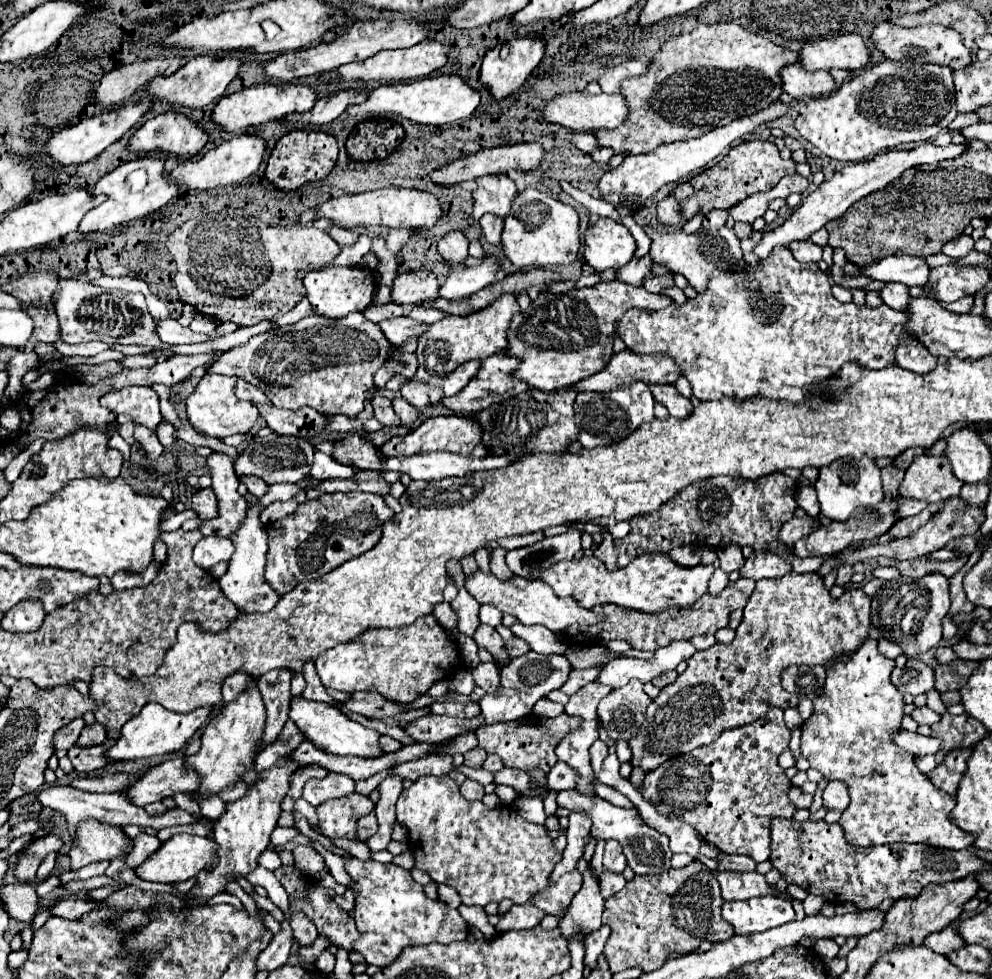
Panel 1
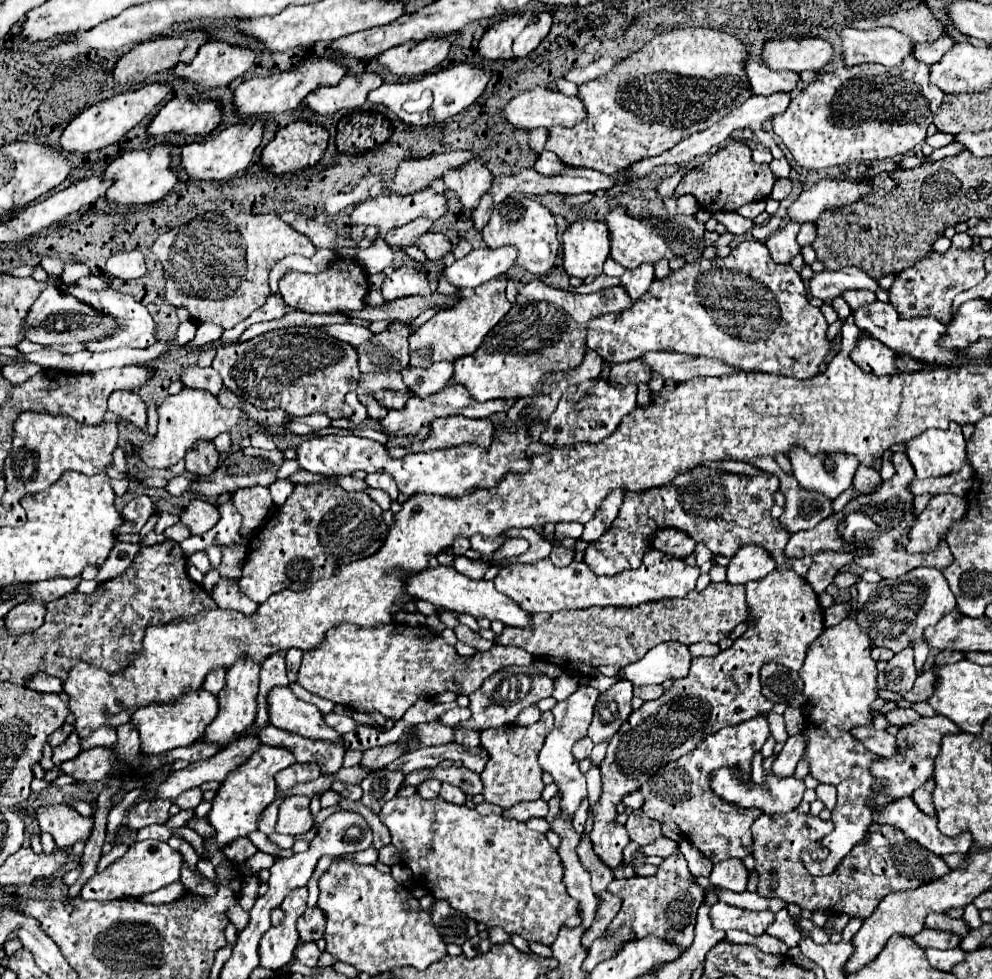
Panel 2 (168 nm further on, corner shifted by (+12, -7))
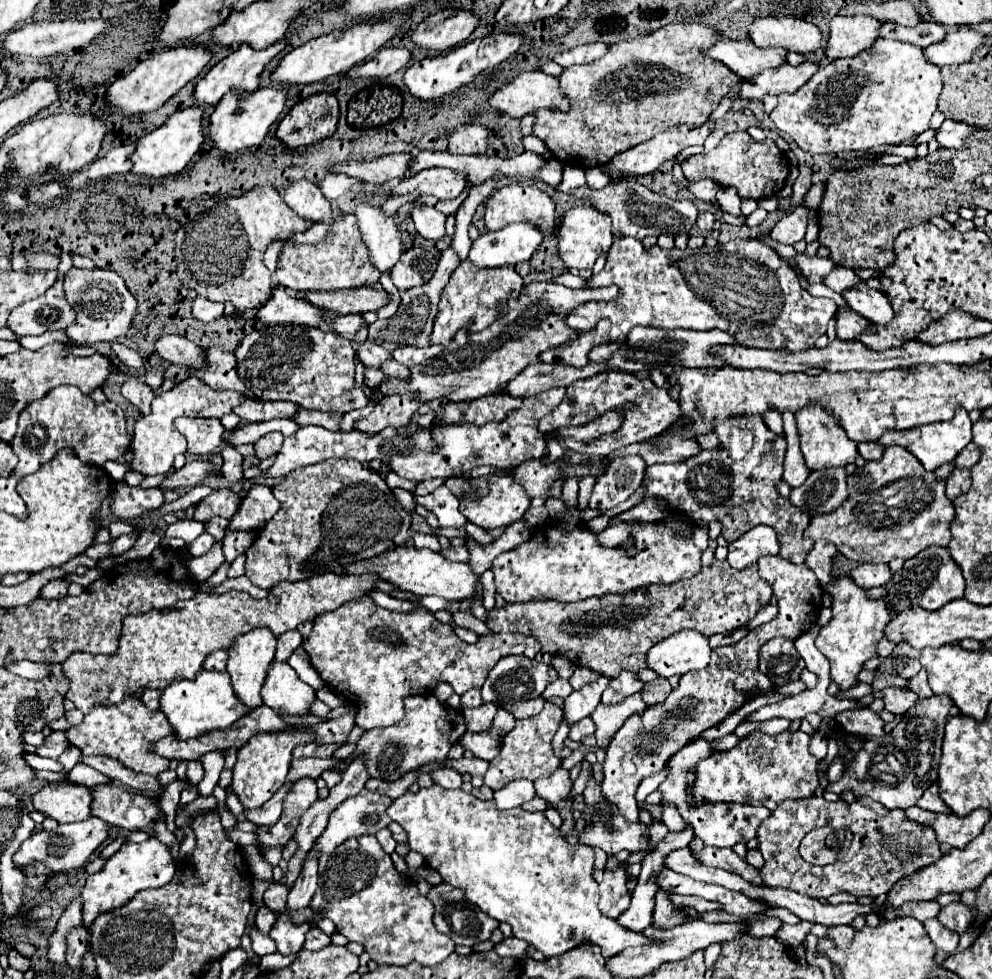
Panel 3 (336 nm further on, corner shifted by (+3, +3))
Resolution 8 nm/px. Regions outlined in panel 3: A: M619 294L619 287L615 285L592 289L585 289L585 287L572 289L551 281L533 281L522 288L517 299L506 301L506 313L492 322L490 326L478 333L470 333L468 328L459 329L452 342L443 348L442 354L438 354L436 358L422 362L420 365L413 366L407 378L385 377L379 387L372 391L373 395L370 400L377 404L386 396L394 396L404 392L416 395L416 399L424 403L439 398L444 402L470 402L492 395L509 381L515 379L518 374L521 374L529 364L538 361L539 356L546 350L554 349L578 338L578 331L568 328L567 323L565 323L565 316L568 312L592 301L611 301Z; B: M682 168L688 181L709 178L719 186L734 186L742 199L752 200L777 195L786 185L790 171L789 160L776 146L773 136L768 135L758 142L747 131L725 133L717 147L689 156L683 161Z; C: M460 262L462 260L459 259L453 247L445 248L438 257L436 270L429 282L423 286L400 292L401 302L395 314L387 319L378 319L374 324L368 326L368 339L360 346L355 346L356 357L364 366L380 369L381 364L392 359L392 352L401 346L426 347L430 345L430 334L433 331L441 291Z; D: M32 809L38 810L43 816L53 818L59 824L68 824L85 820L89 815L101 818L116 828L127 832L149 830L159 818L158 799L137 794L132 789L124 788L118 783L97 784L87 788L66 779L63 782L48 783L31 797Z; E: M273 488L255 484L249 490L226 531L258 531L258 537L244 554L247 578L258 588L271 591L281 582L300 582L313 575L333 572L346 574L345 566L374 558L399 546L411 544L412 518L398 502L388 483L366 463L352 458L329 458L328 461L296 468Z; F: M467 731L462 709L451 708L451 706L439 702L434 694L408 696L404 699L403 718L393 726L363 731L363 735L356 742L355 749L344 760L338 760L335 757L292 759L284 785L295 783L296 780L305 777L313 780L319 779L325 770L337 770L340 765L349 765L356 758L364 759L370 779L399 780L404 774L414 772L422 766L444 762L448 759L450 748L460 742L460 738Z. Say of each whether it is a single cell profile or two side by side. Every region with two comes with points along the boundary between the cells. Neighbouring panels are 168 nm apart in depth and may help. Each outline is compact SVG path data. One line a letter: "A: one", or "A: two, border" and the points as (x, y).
A: one
B: one
C: two, border (368, 338), (379, 345), (391, 353)
D: two, border (89, 788), (88, 790), (91, 795), (89, 810), (91, 814)
E: two, border (272, 488), (272, 495), (280, 504), (280, 507), (258, 531)
F: one

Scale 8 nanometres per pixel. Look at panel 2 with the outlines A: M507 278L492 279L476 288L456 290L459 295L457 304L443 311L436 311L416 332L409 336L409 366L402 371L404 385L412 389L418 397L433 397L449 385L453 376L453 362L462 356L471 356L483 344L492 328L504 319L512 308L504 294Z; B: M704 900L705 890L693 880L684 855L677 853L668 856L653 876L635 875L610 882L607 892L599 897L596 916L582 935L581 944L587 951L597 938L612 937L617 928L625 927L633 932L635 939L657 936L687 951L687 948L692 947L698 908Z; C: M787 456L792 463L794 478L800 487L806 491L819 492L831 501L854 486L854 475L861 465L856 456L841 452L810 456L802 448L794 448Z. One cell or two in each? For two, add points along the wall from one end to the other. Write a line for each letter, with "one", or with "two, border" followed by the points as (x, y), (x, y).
A: two, border (452, 363), (447, 360), (440, 360), (425, 367), (409, 366)
B: two, border (607, 891), (619, 899), (620, 907), (607, 925), (605, 935)
C: one

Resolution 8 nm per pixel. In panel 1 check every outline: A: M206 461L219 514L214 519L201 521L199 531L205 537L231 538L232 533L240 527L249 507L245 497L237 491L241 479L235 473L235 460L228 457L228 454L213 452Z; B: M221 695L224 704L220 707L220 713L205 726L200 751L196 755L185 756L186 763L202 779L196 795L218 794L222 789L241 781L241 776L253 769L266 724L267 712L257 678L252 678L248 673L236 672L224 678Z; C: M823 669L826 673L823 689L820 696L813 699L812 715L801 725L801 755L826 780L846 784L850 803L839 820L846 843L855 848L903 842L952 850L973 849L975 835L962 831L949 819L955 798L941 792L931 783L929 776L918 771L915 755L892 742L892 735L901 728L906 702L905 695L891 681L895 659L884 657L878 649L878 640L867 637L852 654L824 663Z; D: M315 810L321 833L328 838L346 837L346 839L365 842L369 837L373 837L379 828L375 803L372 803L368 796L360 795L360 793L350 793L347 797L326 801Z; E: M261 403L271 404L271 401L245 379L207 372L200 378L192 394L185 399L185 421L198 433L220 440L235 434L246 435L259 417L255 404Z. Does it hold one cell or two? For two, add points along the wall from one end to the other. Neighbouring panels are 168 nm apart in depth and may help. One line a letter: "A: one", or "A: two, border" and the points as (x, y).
A: one
B: two, border (253, 678), (234, 698), (224, 703)
C: one
D: two, border (374, 812), (365, 813), (356, 822), (353, 834), (355, 839)
E: two, border (237, 378), (233, 386), (234, 393), (239, 398), (249, 400), (254, 404)

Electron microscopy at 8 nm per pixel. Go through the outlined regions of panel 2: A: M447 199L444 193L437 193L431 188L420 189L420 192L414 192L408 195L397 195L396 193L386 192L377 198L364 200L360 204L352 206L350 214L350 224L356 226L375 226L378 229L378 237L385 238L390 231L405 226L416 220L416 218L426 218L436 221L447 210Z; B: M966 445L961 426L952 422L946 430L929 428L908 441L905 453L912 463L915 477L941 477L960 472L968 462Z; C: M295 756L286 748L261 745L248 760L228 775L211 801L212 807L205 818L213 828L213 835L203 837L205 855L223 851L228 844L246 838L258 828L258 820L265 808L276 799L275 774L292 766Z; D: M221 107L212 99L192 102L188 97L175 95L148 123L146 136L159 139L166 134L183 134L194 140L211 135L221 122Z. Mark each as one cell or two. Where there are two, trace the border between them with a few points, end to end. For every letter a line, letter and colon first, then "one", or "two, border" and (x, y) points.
A: one
B: one
C: one
D: one

